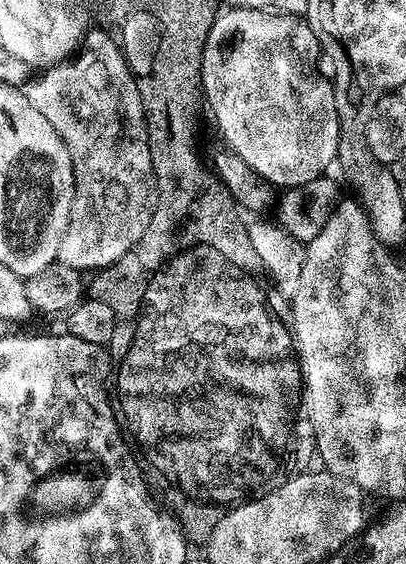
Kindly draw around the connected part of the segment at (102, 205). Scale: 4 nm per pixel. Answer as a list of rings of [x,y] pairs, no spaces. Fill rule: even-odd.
[[[102,30],[88,31],[74,58],[46,69],[40,76],[40,80],[32,79],[25,91],[31,105],[57,130],[69,150],[75,179],[71,219],[83,227],[68,227],[59,244],[57,260],[67,270],[98,270],[117,262],[131,249],[151,220],[147,180],[152,170],[141,94],[121,50]],[[126,200],[127,228],[123,225]],[[107,223],[115,229],[108,234],[107,244],[99,244],[103,232],[95,227]]]

